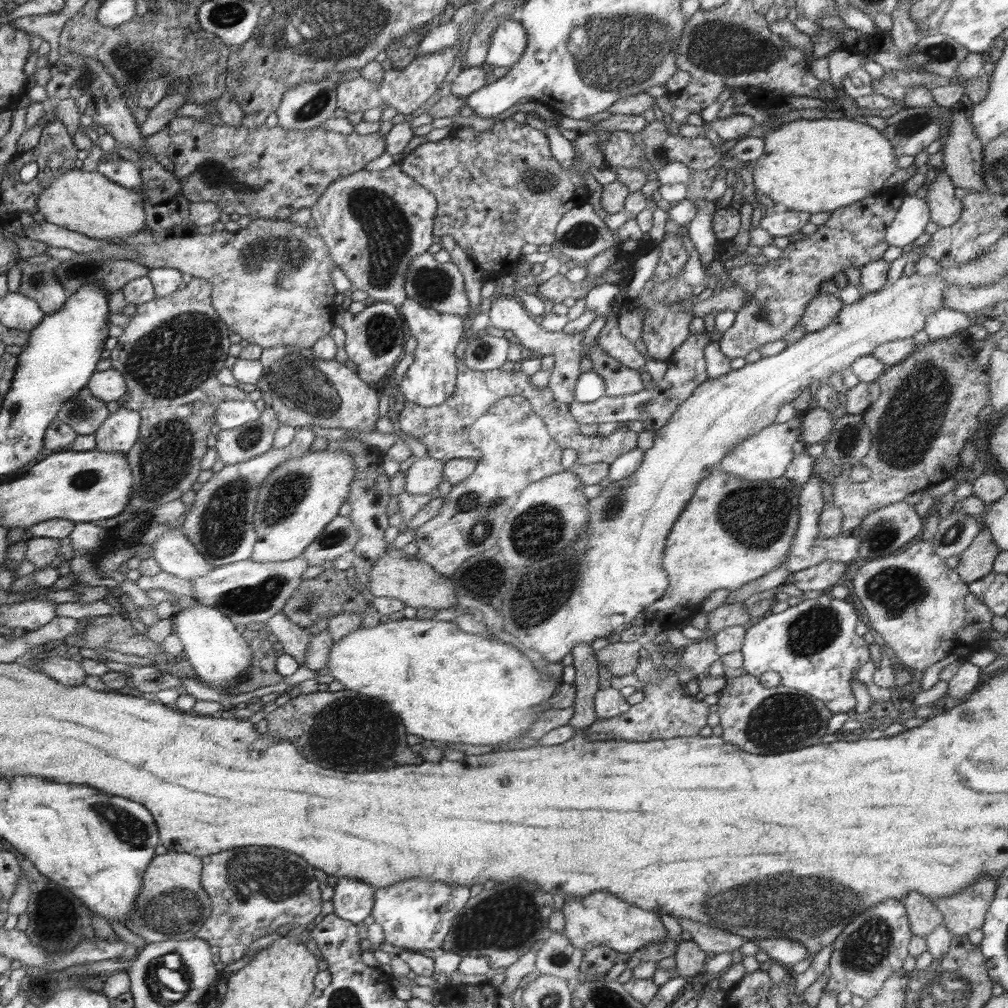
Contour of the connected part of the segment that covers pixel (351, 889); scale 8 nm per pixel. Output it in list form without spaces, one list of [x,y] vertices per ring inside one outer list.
[[[338,878],[333,888],[333,913],[348,922],[358,924],[372,914],[376,889],[356,878]]]

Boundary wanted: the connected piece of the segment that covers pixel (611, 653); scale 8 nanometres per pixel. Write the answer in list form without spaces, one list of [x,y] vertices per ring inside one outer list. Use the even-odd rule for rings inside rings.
[[[614,642],[595,652],[596,658],[613,676],[630,674],[638,666],[644,652],[640,642]]]

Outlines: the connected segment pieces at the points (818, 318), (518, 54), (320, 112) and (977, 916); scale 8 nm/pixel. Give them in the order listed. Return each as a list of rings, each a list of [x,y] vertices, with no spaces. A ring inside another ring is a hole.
[[[821,294],[814,301],[809,302],[800,323],[805,332],[816,332],[830,324],[837,314],[844,308],[839,296],[834,294]]]
[[[515,18],[503,20],[494,30],[485,58],[486,67],[510,67],[524,56],[528,35],[522,23]]]
[[[330,79],[304,83],[283,95],[276,116],[285,130],[316,129],[334,117],[337,108],[337,85]]]
[[[983,874],[962,892],[937,898],[933,903],[944,915],[944,926],[953,936],[964,936],[974,928],[982,928],[996,889],[997,881]]]

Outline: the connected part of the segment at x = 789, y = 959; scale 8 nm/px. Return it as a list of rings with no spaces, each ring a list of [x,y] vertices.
[[[756,938],[754,942],[760,947],[760,950],[769,955],[770,960],[789,969],[794,964],[798,964],[800,960],[806,960],[806,957],[808,957],[809,950],[801,942],[789,938]]]

